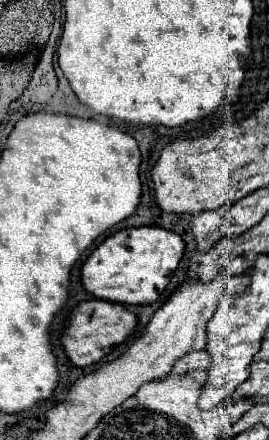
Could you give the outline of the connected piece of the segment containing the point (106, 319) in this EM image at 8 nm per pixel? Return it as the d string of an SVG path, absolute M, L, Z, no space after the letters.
M103 299L85 301L75 307L71 325L67 327L67 331L63 335L65 353L71 359L71 363L77 367L87 367L87 365L99 363L103 357L107 357L111 353L111 349L115 345L121 345L129 335L133 335L133 331L137 329L137 323L139 323L137 315L131 313L125 305L103 301Z

